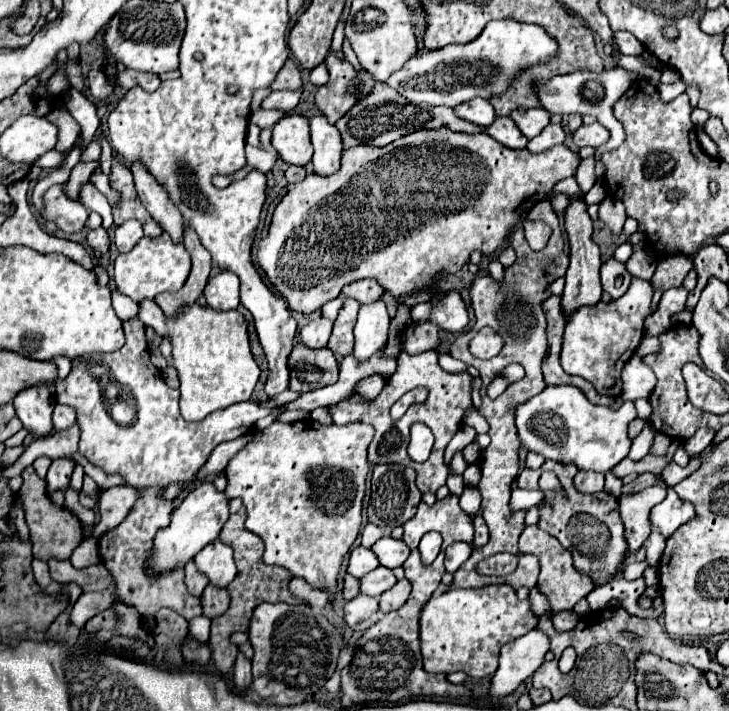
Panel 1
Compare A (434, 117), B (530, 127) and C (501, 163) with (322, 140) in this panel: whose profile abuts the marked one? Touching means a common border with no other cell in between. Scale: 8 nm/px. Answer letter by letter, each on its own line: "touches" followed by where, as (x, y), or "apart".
A: touches (340, 136)
B: apart
C: touches (335, 171)

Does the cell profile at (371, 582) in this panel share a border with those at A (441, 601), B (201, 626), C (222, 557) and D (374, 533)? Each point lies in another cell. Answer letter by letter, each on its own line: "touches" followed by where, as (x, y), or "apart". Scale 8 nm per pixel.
A: apart
B: apart
C: apart
D: apart

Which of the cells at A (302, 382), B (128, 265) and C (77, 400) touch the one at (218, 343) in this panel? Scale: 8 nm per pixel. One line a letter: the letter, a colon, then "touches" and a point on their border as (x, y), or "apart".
A: apart
B: touches (146, 299)
C: touches (207, 415)

